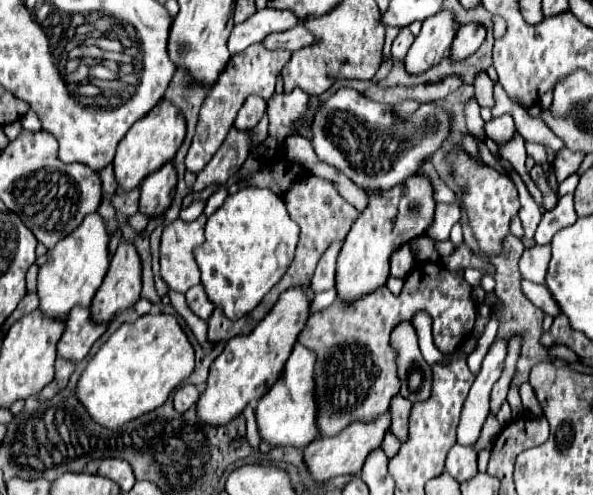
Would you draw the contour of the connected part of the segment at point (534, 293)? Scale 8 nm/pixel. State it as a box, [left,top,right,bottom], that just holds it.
[521,279,559,316]

